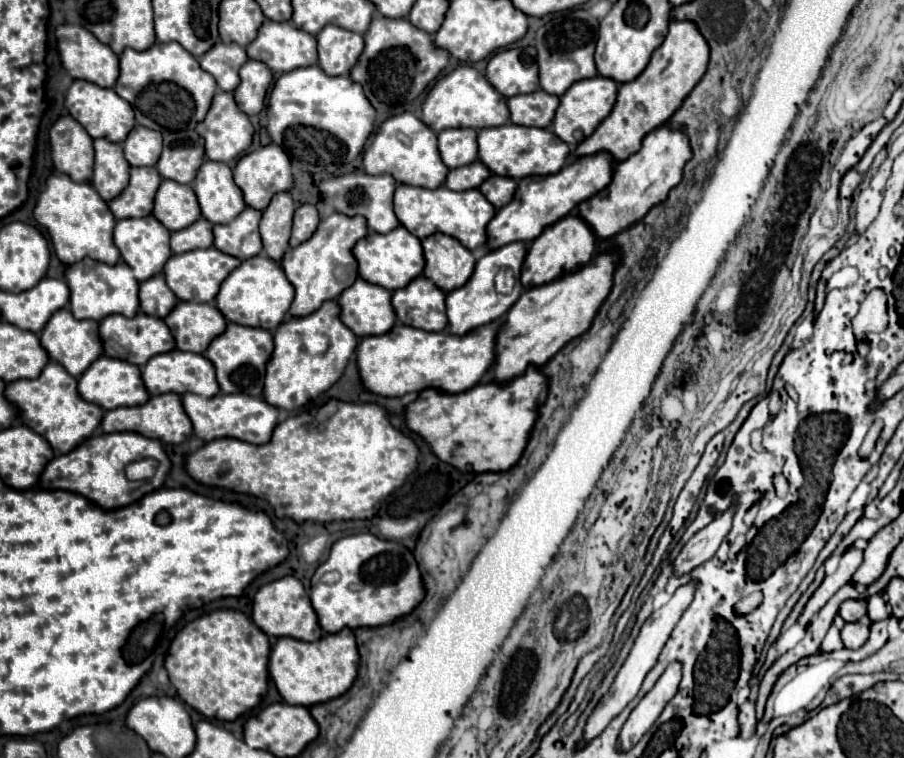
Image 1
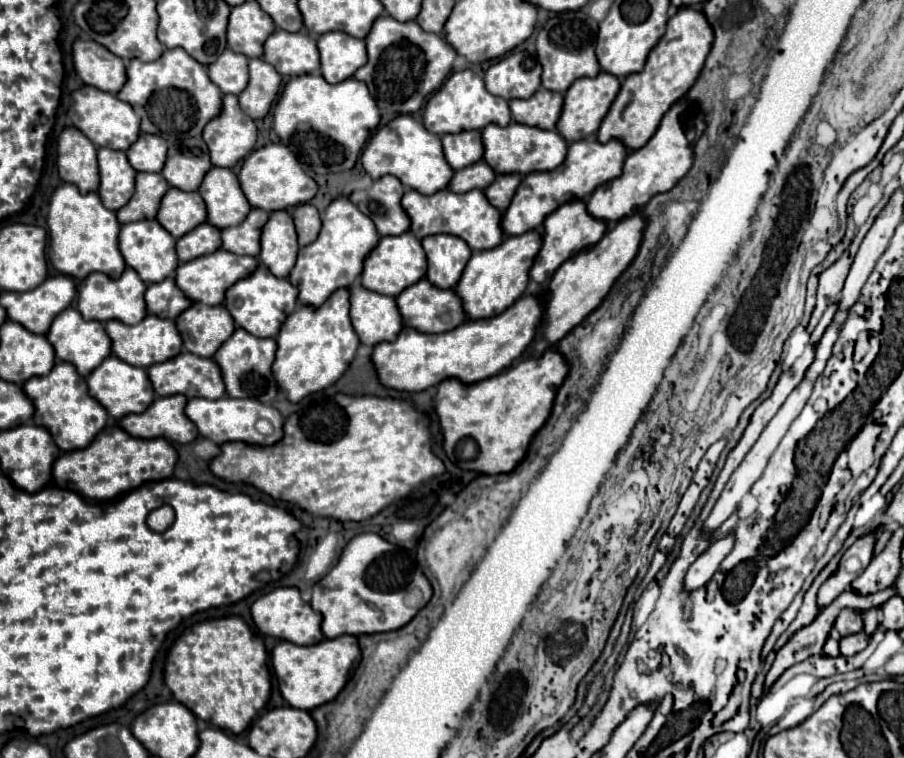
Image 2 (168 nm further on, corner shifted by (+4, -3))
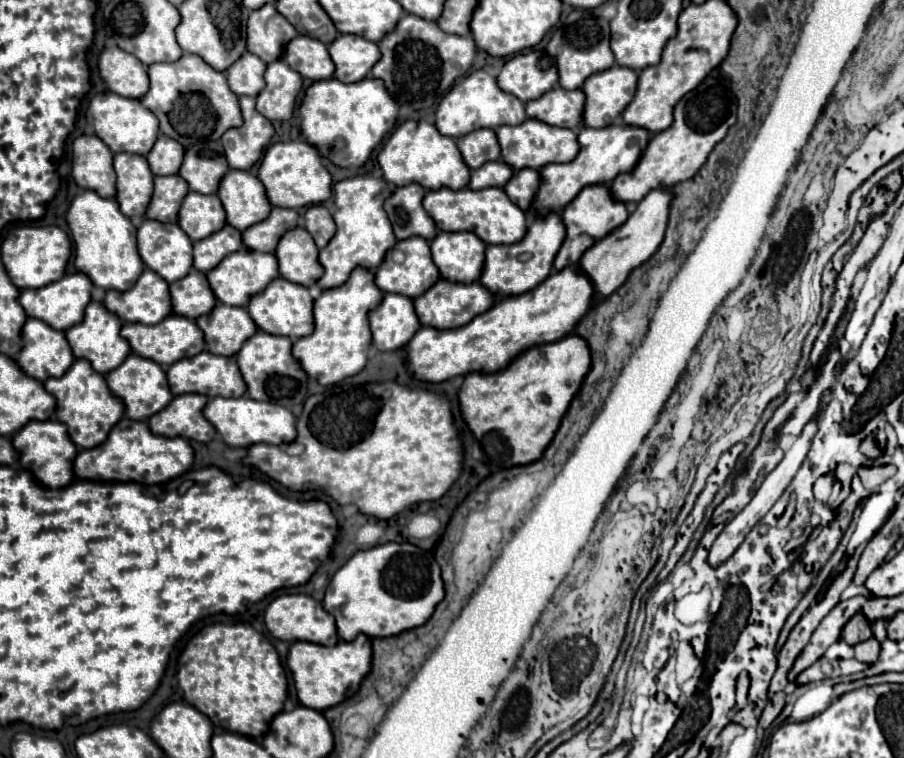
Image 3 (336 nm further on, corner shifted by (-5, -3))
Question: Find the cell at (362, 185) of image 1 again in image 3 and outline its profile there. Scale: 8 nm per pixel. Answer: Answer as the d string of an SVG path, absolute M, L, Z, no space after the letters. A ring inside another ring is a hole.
M406 184L392 190L392 196L384 200L384 210L392 222L398 240L410 236L422 236L432 240L436 236L436 224L422 208L424 188L420 184Z

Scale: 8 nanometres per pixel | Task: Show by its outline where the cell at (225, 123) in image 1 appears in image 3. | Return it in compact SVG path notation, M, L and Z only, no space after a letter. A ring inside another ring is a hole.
M240 96L240 108L242 108L242 126L230 128L222 134L222 146L230 168L238 170L250 170L262 156L264 148L268 146L274 128L268 118L264 118L254 108L254 98Z

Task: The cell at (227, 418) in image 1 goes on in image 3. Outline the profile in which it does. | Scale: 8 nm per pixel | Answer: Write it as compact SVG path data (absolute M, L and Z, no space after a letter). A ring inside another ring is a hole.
M248 396L240 398L212 398L204 406L204 418L218 430L222 440L228 446L236 448L248 448L252 444L264 442L264 444L286 444L296 440L296 418L290 410L284 406L272 404L272 402L260 402L252 400Z

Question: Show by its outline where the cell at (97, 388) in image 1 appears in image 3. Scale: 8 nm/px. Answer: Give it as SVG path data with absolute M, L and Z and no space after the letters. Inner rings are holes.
M130 354L118 368L110 370L106 374L106 382L110 392L124 402L126 416L132 420L148 420L152 414L160 412L172 400L172 392L168 390L166 372L162 370L162 366L154 360L140 358L136 354Z

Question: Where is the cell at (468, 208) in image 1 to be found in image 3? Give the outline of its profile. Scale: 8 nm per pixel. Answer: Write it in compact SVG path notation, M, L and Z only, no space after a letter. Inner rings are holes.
M440 188L426 192L422 204L436 222L436 228L444 232L474 232L486 244L516 244L526 234L526 214L508 200L502 188L484 188L476 192L468 188L458 192Z

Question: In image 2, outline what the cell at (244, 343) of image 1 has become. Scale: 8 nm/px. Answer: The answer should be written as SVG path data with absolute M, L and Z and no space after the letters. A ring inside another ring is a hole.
M237 328L233 336L217 350L215 360L221 366L223 380L227 386L227 394L231 398L255 398L263 404L271 404L279 394L277 382L271 372L271 364L275 360L277 342L273 338L257 338L243 328Z

